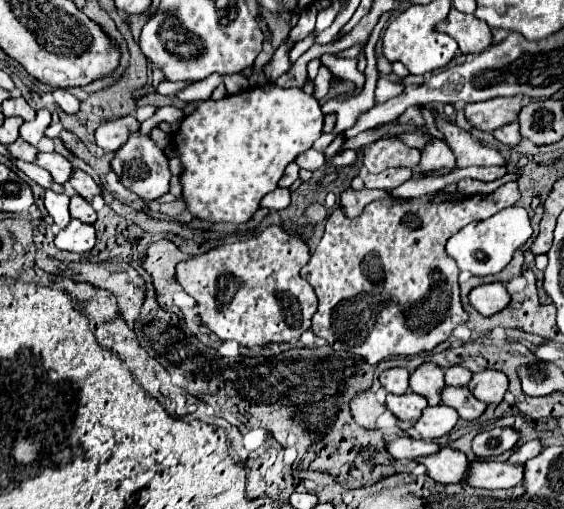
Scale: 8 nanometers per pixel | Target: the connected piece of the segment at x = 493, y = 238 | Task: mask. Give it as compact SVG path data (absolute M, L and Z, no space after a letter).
M513 205L509 209L503 209L501 213L495 213L489 219L465 225L459 233L449 237L445 249L447 249L447 255L455 259L457 267L461 271L469 271L471 275L477 275L477 277L497 275L507 267L513 253L521 245L525 245L525 241L531 237L531 233L533 233L533 229L531 229L527 211L519 205Z

